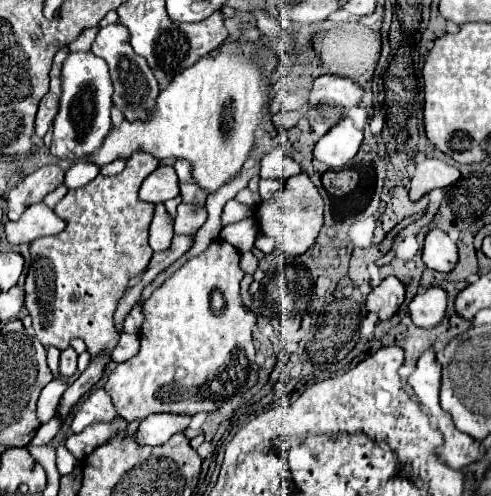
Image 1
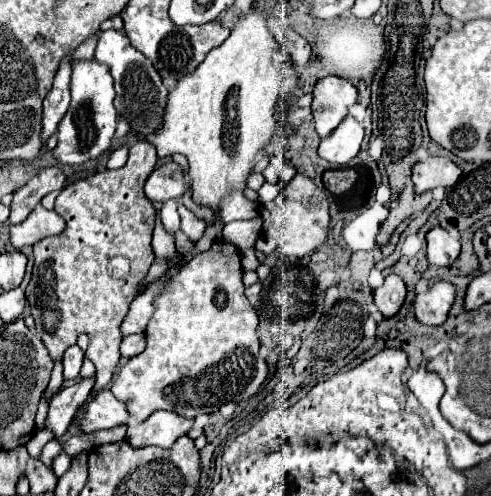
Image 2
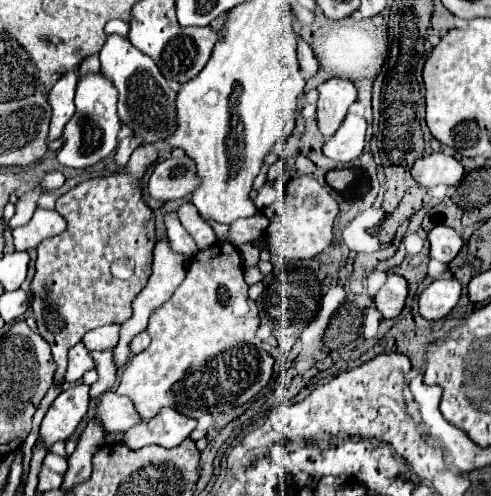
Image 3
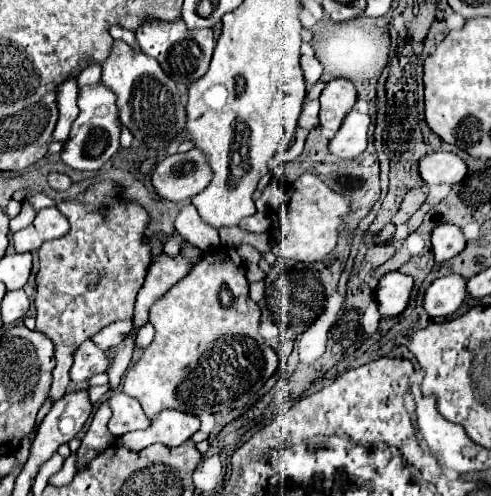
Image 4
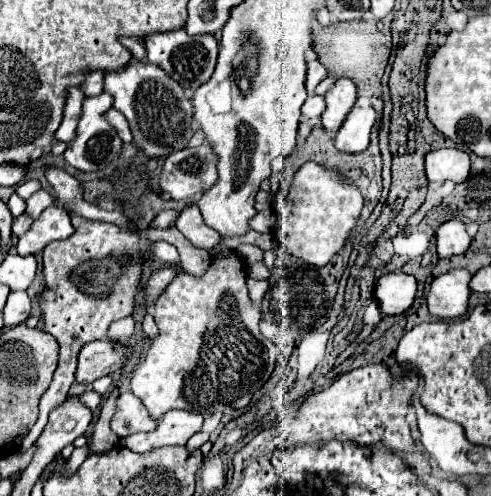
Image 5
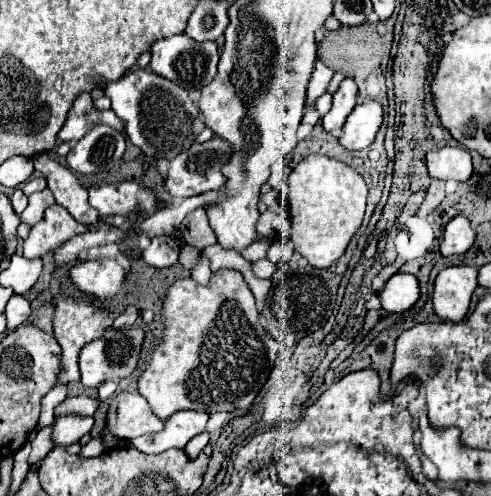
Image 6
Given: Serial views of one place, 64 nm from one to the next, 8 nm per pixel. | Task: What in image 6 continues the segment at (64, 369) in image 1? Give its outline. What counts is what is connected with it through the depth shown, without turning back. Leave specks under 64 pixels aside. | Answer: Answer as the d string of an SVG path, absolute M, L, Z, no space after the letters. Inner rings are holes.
M108 328L106 334L90 344L86 344L80 352L80 382L84 386L98 388L104 380L122 380L128 378L138 362L138 354L142 348L144 340L144 330L142 328L128 328L128 330L114 330Z

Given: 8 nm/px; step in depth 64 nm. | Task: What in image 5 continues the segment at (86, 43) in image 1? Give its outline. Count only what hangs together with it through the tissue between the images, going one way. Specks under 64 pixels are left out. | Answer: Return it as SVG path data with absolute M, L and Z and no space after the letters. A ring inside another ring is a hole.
M90 72L86 74L86 82L84 86L80 86L80 90L86 94L86 96L96 96L102 92L102 74L100 72Z

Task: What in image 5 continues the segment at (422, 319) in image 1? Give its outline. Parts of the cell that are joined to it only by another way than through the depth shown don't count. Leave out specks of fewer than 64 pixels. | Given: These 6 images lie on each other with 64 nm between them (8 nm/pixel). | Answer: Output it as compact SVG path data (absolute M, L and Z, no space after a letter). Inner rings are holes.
M450 270L442 276L436 276L426 296L428 312L438 320L454 320L464 316L470 298L470 278L472 274L466 270Z

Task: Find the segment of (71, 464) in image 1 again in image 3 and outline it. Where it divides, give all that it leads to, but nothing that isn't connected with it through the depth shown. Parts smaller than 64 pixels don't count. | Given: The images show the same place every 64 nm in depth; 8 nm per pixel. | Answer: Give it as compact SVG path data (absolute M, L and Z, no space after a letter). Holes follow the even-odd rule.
M47 453L43 464L53 472L63 472L64 474L68 469L67 457L58 456L52 453Z

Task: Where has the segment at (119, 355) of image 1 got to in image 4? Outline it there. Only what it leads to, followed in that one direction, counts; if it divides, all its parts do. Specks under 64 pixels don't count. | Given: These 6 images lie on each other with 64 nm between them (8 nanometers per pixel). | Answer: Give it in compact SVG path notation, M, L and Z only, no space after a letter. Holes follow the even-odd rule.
M146 324L136 334L136 348L148 348L148 344L152 342L152 338L154 338L154 330L152 330L150 324Z

